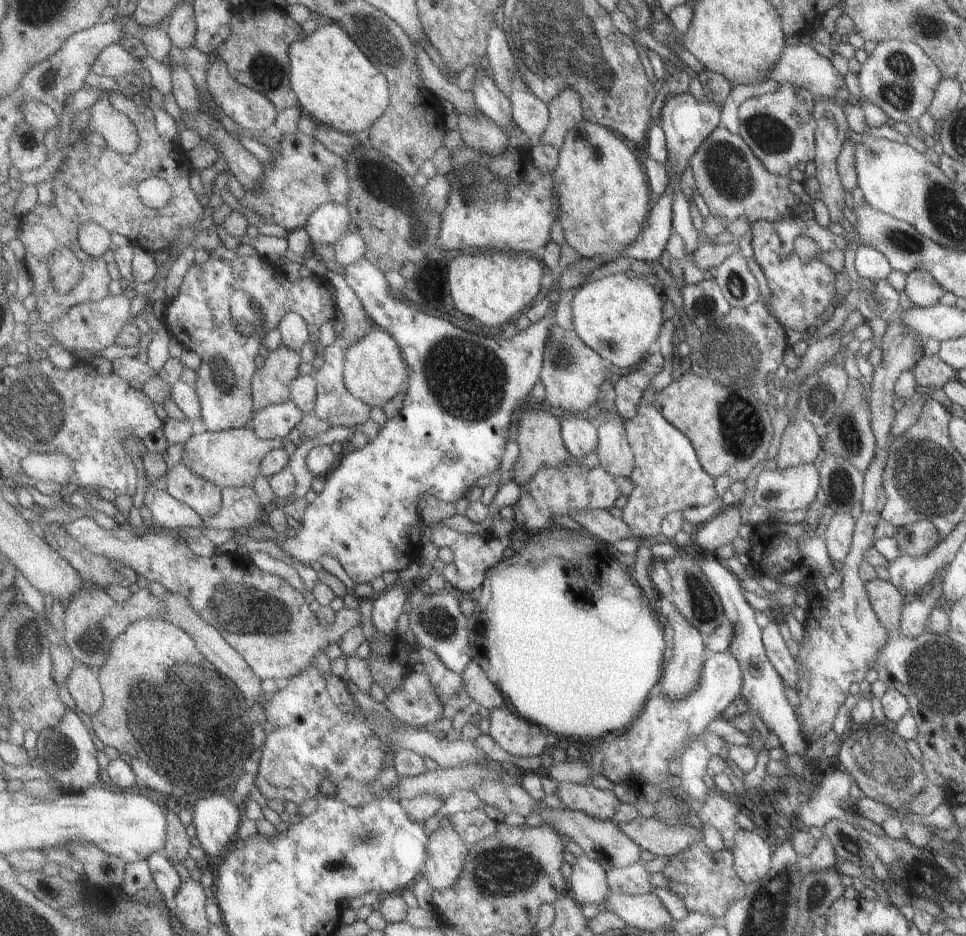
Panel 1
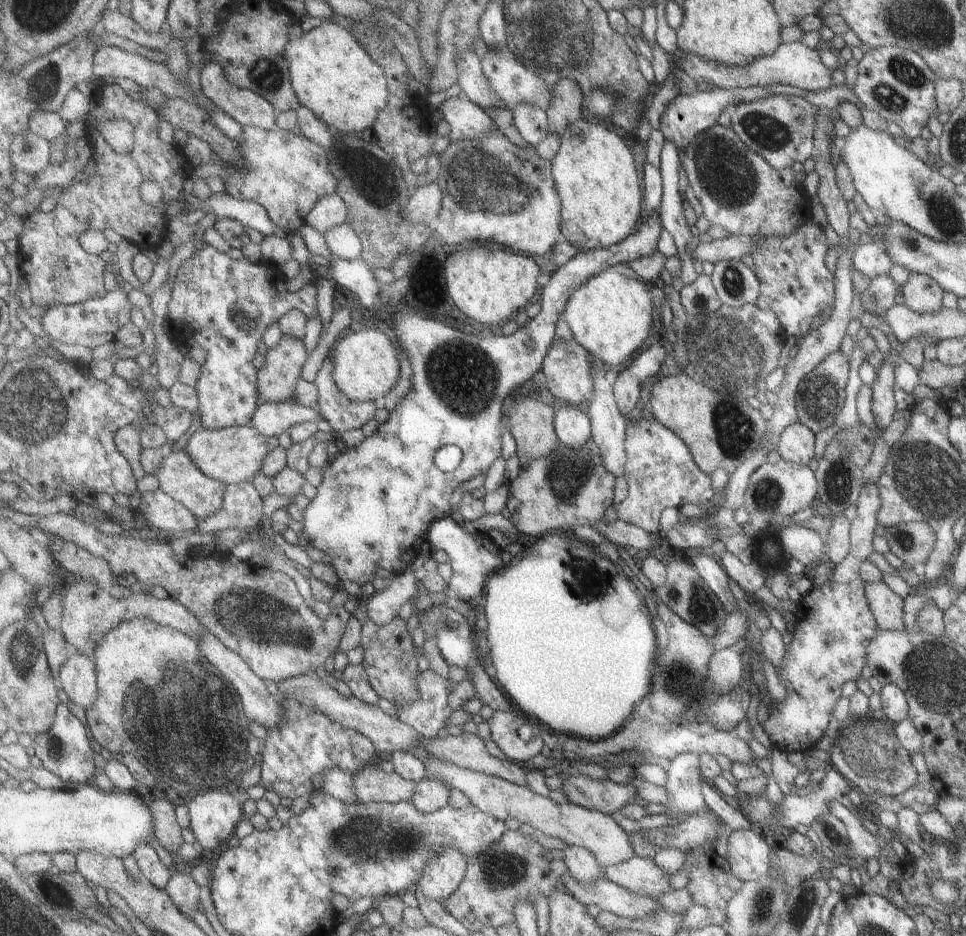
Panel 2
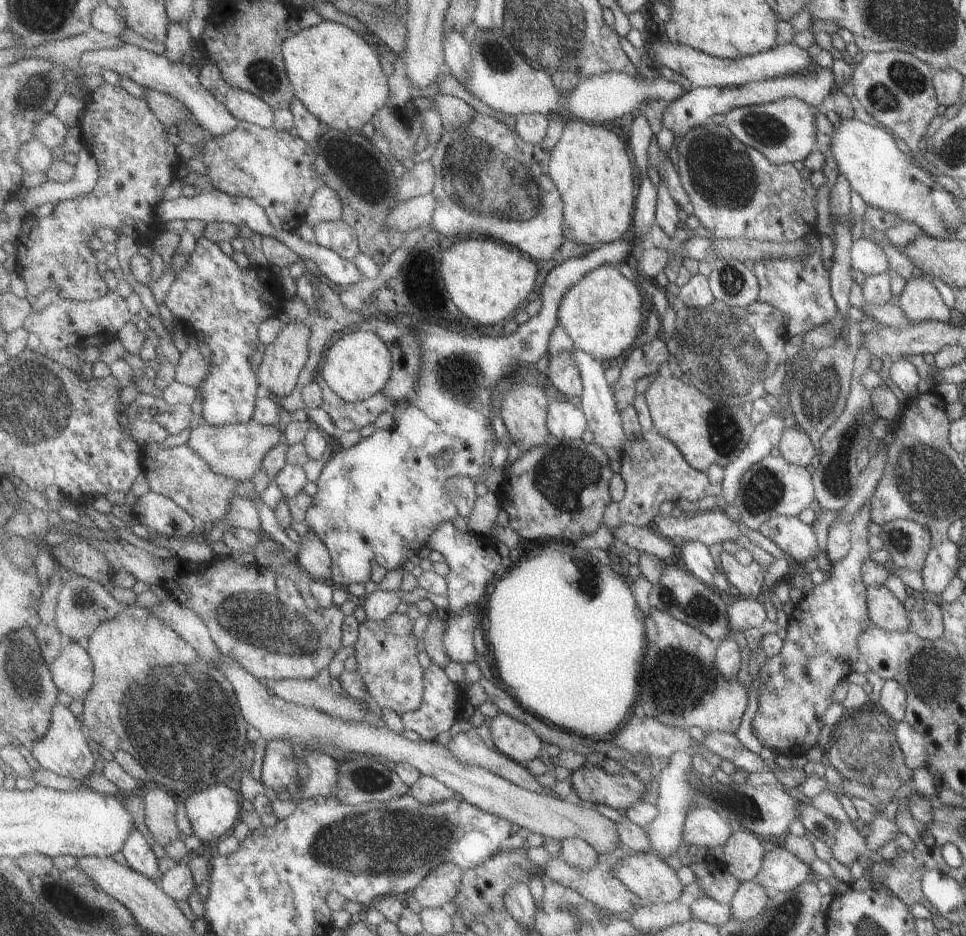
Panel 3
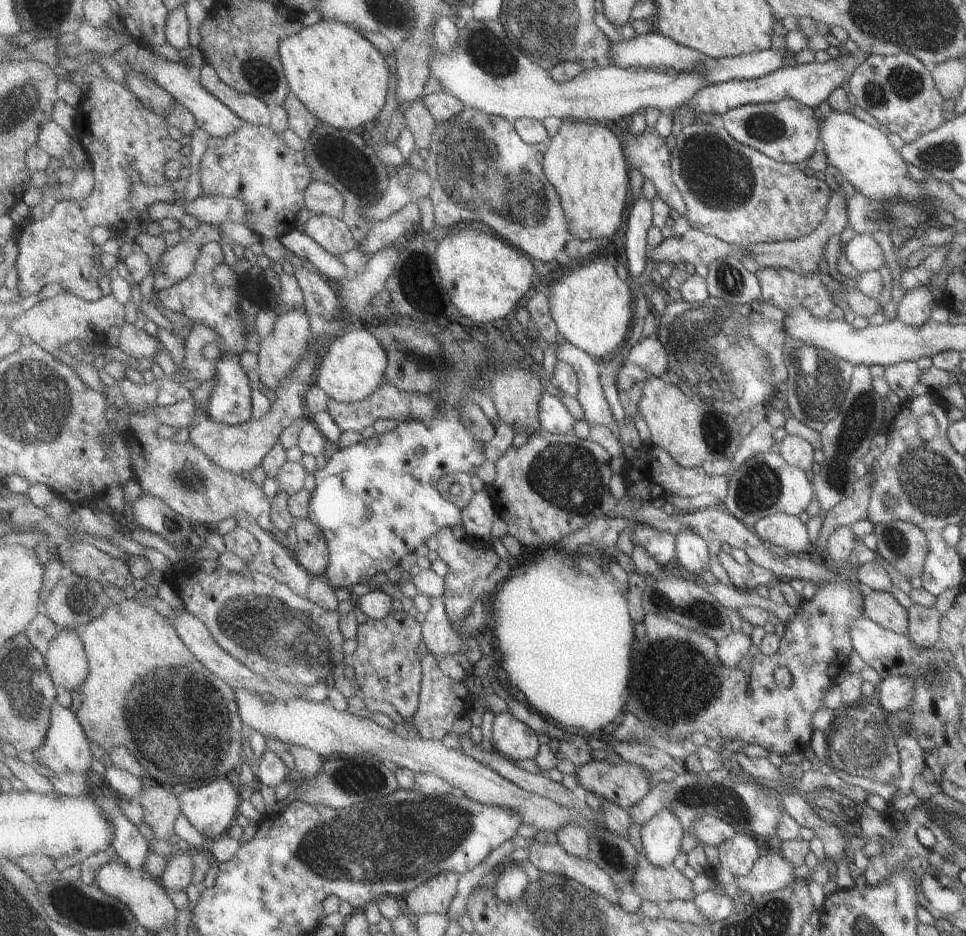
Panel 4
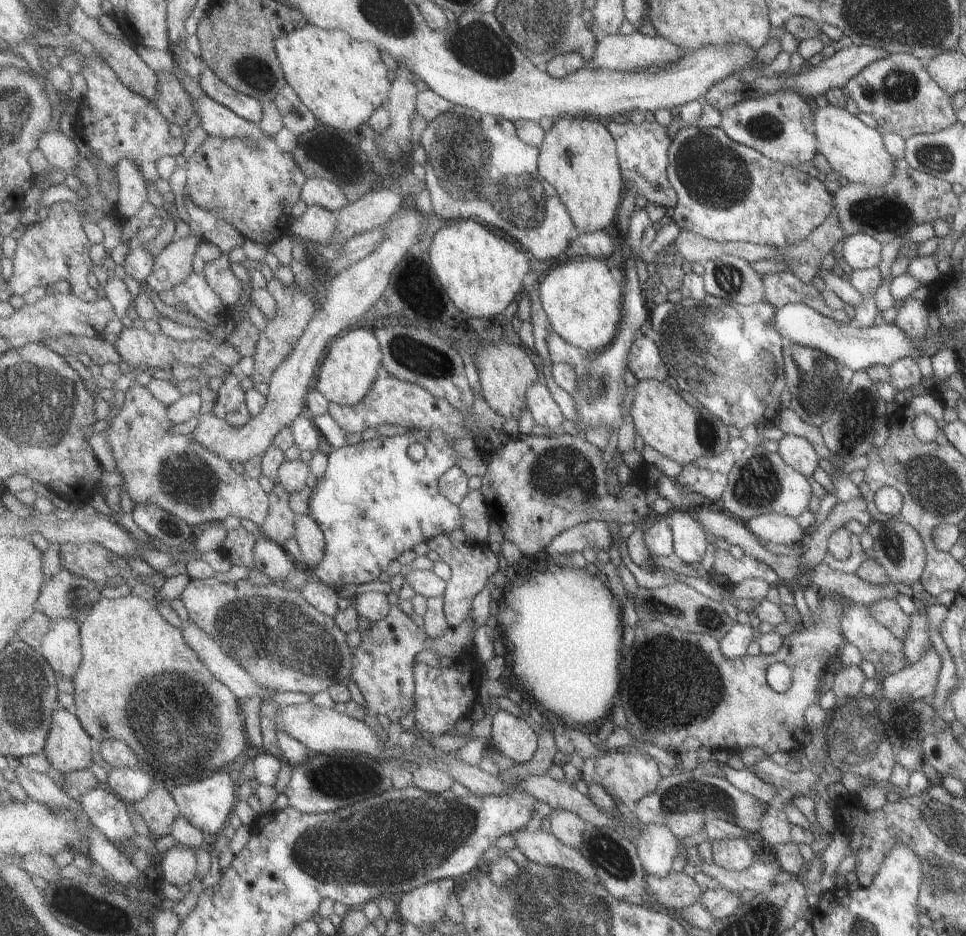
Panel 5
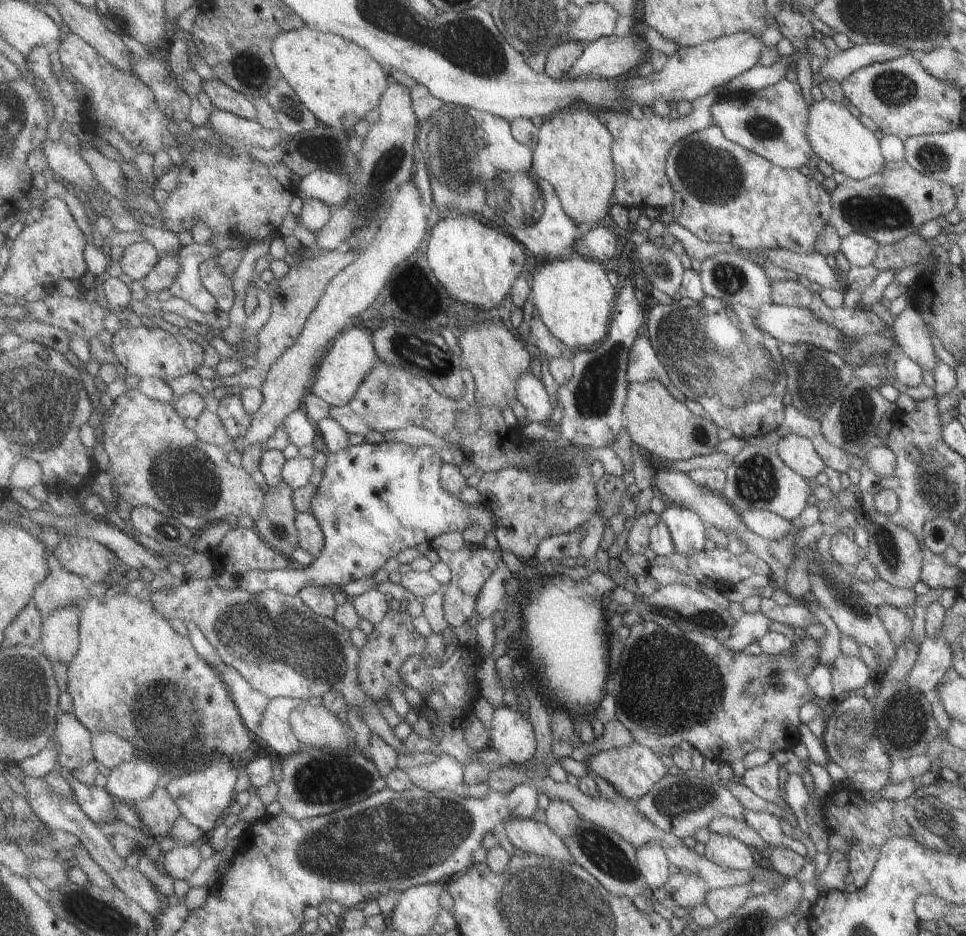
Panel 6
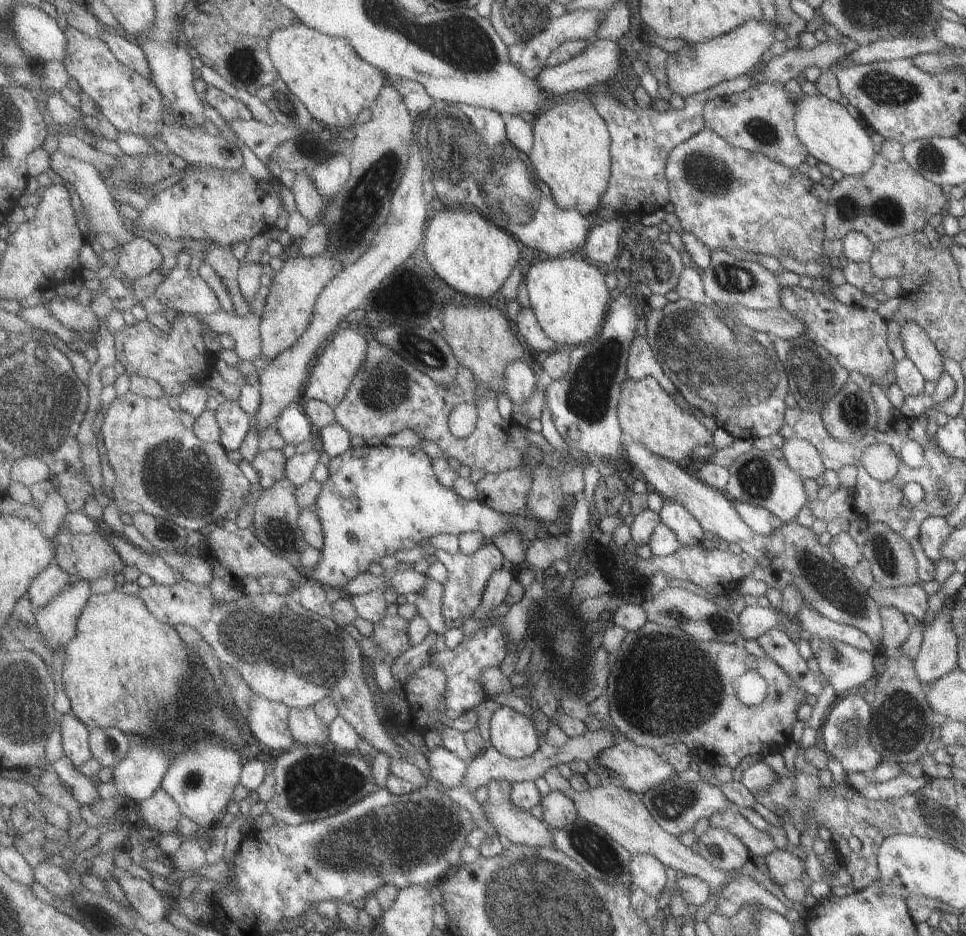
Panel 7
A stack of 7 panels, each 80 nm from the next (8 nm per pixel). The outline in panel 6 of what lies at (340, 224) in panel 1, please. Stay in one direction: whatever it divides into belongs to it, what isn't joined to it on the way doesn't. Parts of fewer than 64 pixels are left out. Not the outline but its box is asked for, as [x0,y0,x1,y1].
[297,171,350,209]

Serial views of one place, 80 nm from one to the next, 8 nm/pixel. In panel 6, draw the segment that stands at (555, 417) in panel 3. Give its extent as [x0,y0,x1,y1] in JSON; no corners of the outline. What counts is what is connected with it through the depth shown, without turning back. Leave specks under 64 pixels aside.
[517,372,557,425]

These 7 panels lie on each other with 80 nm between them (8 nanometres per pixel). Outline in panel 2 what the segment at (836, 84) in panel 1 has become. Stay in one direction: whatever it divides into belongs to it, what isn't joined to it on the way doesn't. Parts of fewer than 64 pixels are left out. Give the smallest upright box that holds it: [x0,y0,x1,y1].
[677,41,832,92]

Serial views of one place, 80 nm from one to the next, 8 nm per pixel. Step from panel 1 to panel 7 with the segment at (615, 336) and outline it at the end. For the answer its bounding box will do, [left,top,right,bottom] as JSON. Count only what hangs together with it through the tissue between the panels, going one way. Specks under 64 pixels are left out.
[523,254,611,349]

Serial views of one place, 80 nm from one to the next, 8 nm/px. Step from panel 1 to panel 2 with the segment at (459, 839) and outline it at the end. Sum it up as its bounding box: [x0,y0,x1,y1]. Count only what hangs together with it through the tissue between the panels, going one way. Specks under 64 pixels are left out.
[415,846,468,902]

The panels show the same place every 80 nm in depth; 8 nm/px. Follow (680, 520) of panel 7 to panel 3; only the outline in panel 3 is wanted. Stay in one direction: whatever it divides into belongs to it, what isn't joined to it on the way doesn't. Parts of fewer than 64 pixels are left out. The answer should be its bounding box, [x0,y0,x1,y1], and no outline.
[678,541,717,586]

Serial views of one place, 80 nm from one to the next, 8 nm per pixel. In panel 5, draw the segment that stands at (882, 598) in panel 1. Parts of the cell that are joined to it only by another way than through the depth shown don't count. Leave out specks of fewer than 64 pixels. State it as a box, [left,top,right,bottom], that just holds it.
[866,599,910,641]

